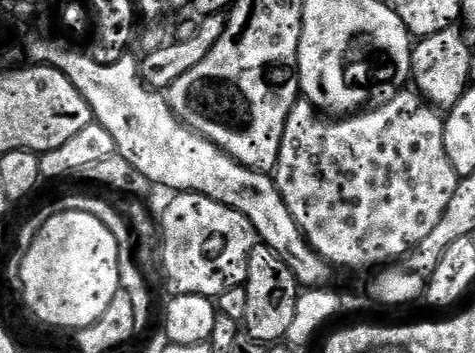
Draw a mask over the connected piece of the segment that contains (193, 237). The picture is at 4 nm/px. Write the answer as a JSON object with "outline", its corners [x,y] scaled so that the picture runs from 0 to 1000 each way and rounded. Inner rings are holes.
{"outline":[[[371,547],[358,586],[335,618],[333,646],[341,674],[341,773],[354,782],[356,833],[425,836],[461,847],[476,824],[512,807],[522,793],[526,711],[543,691],[539,646],[501,598],[459,575],[423,547]]]}

